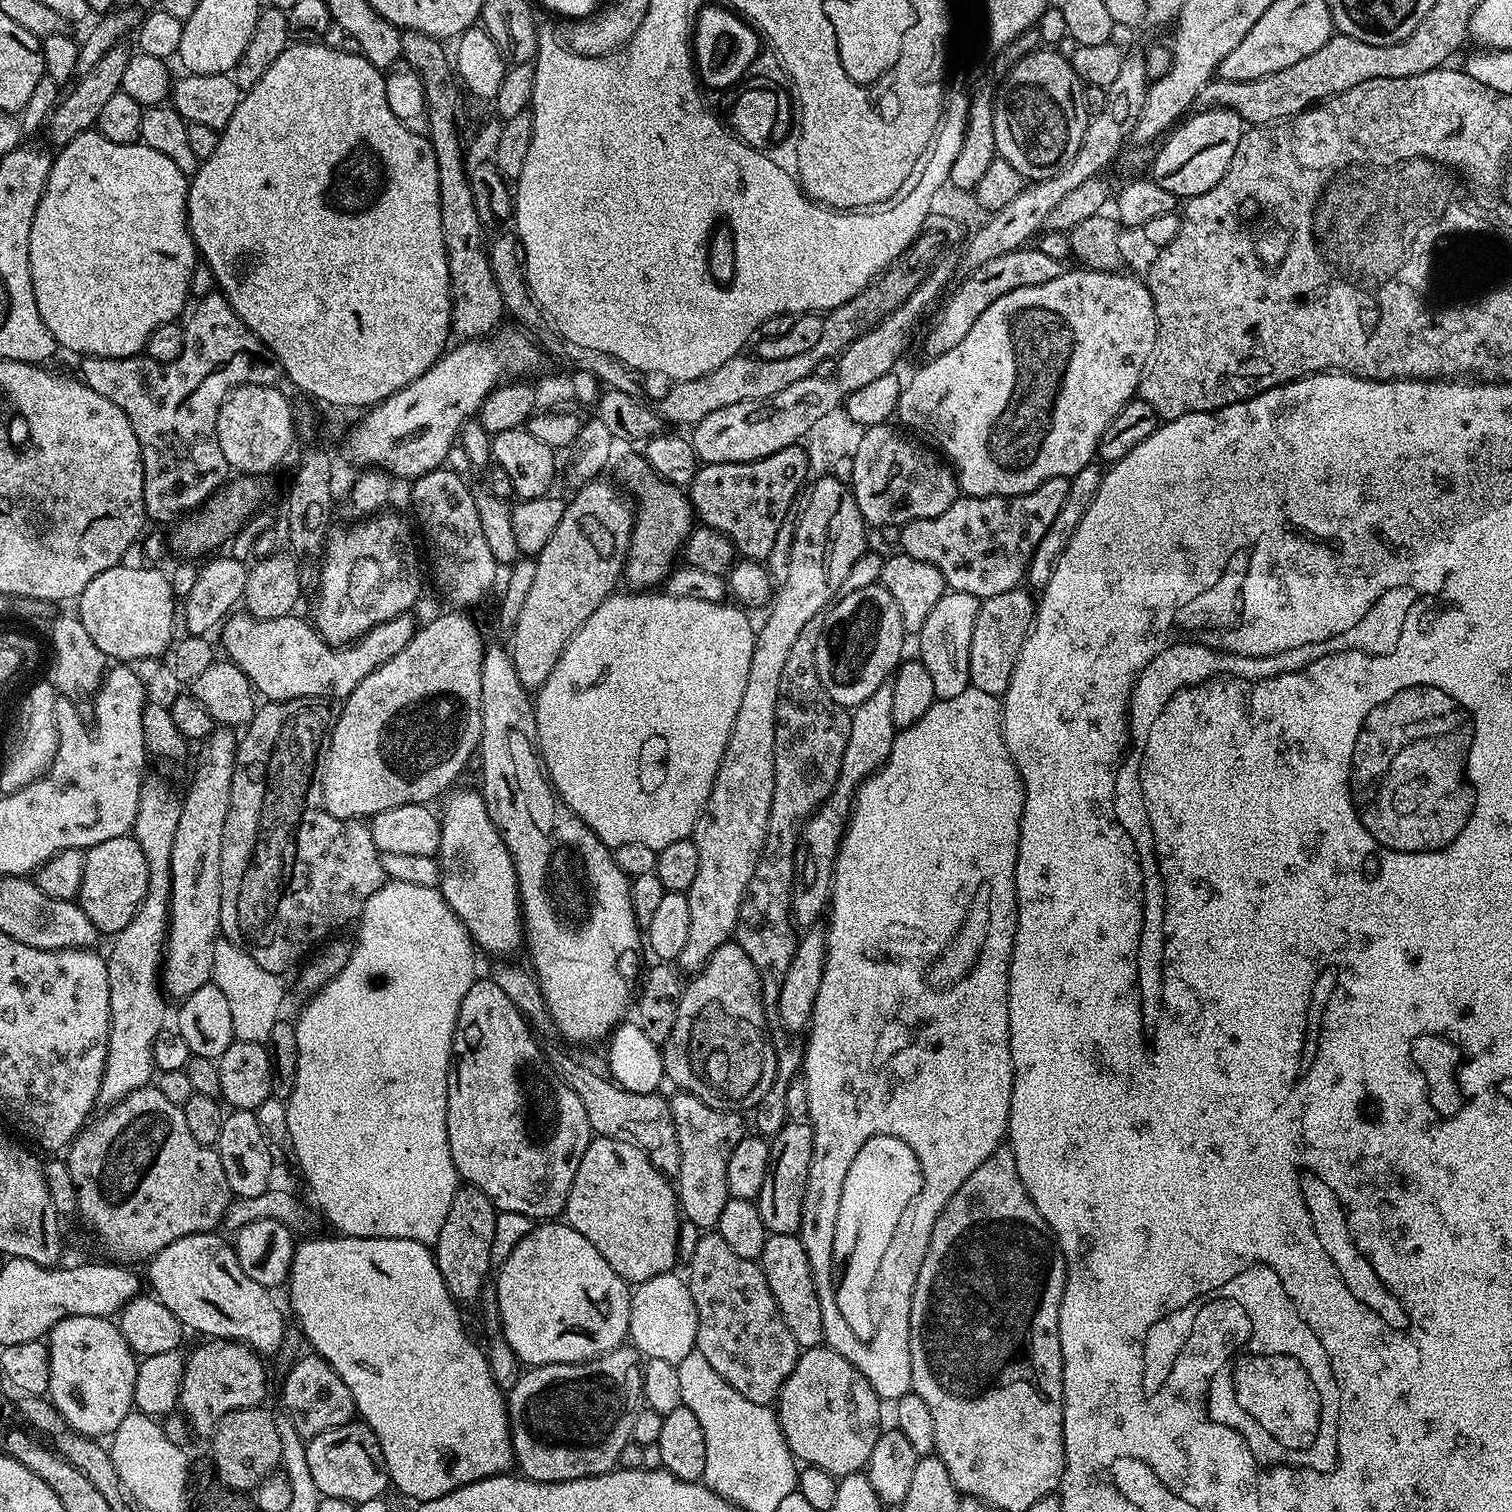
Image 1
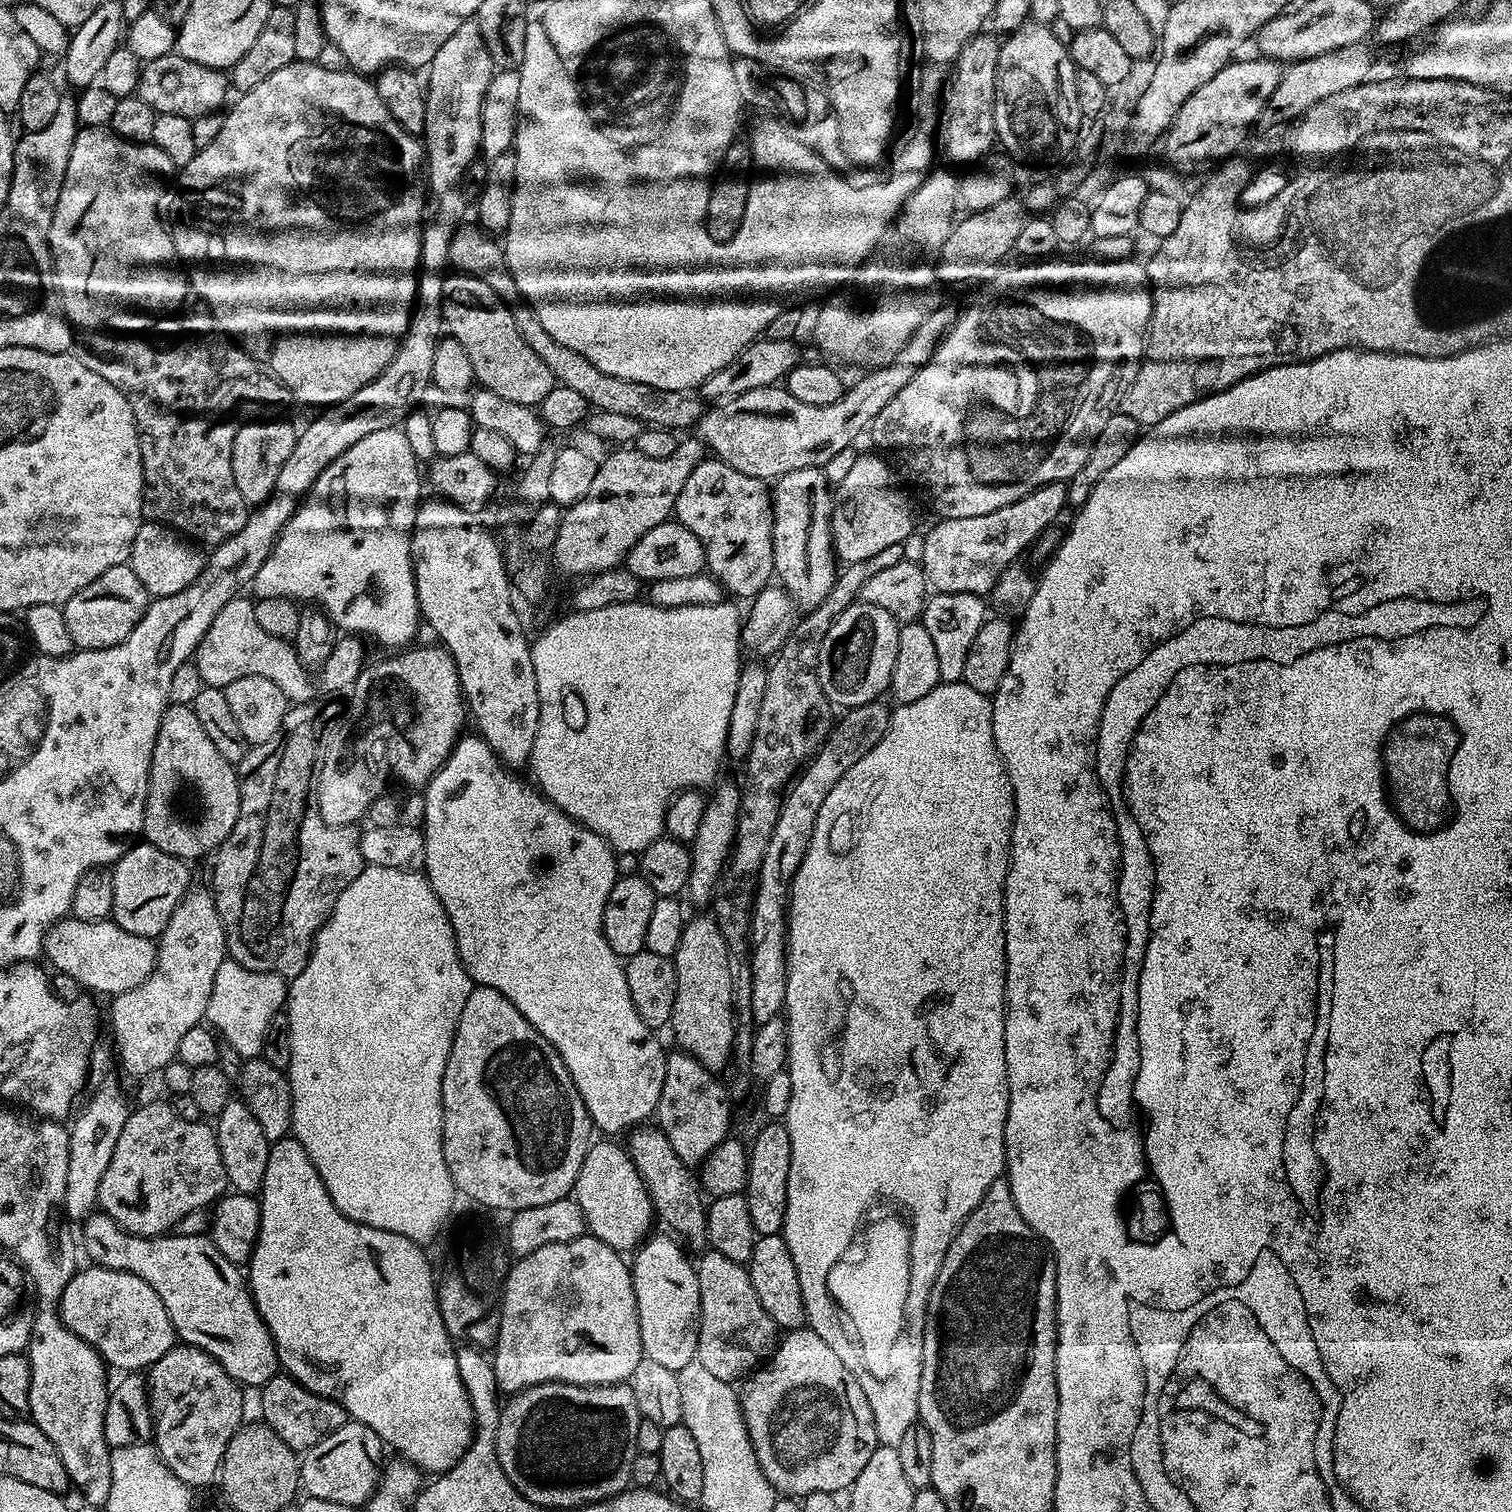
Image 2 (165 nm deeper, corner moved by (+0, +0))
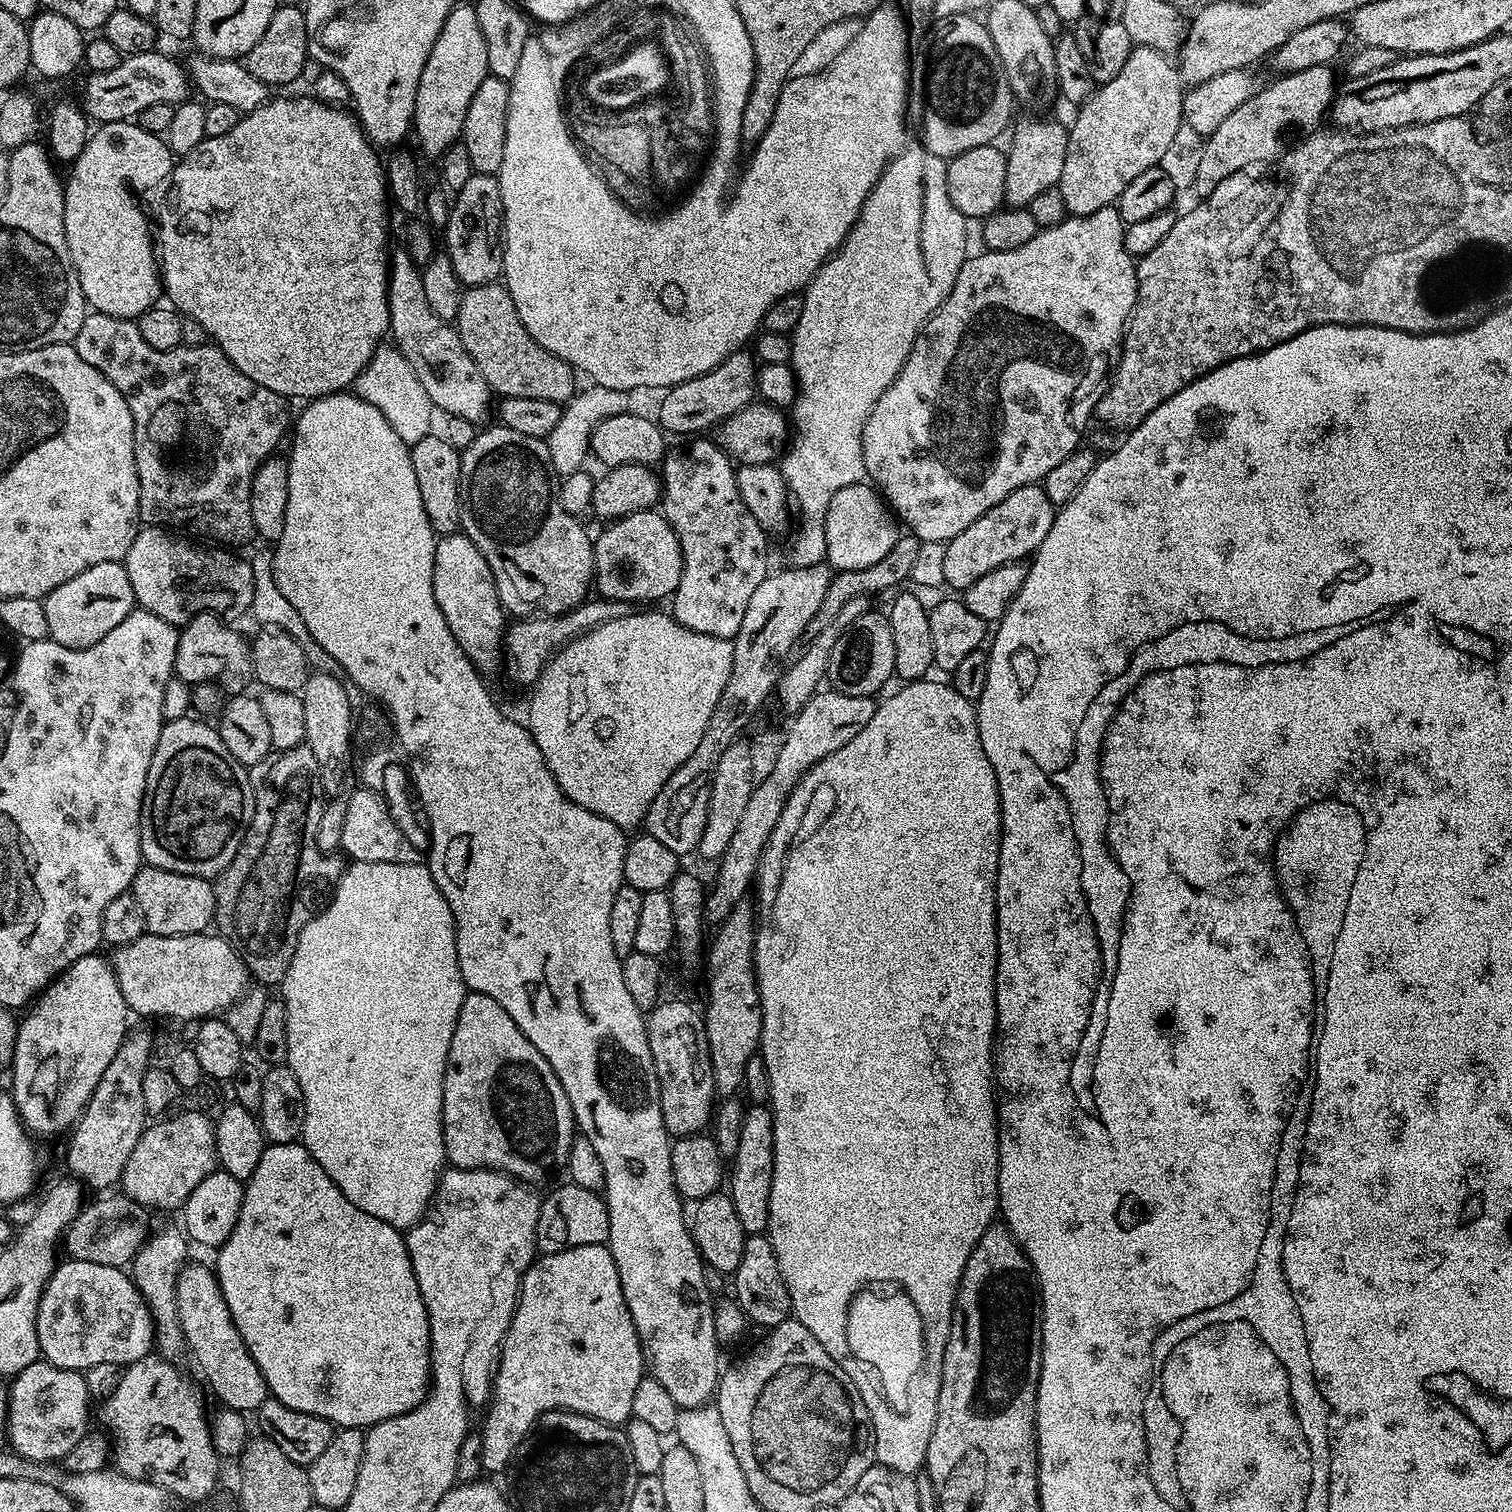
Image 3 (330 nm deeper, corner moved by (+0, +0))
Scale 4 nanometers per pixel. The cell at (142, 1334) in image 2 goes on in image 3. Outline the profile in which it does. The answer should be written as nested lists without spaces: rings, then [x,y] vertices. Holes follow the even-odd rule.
[[[71,1258],[57,1265],[44,1287],[36,1315],[36,1329],[43,1359],[60,1369],[88,1372],[96,1366],[124,1368],[151,1355],[155,1347],[155,1324],[131,1277],[123,1269]]]

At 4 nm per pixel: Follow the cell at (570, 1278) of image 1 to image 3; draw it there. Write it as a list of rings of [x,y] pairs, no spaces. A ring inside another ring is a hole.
[[[595,1244],[594,1246],[578,1246],[567,1248],[561,1252],[549,1252],[541,1255],[527,1272],[523,1273],[520,1281],[520,1295],[516,1301],[516,1311],[512,1314],[512,1321],[508,1333],[504,1335],[504,1342],[500,1349],[498,1363],[494,1368],[494,1383],[490,1393],[490,1403],[487,1405],[488,1417],[484,1420],[484,1428],[479,1429],[482,1442],[482,1468],[485,1473],[500,1472],[511,1465],[516,1448],[523,1442],[536,1426],[537,1419],[545,1416],[547,1412],[577,1412],[595,1420],[605,1420],[608,1424],[623,1425],[631,1417],[634,1406],[634,1390],[638,1390],[638,1382],[645,1379],[646,1365],[644,1352],[640,1348],[640,1339],[636,1333],[634,1322],[630,1318],[630,1310],[622,1294],[622,1282],[618,1278],[618,1266],[612,1257],[612,1251],[607,1246]]]

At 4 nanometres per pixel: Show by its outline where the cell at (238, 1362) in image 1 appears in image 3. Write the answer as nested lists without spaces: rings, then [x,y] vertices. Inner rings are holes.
[[[156,1354],[128,1365],[119,1373],[120,1381],[117,1382],[112,1397],[101,1406],[100,1416],[104,1419],[103,1427],[114,1441],[115,1471],[164,1488],[173,1497],[181,1496],[187,1502],[199,1502],[209,1499],[215,1493],[212,1491],[220,1476],[222,1460],[216,1447],[212,1445],[210,1412],[204,1409],[204,1396],[176,1366]]]

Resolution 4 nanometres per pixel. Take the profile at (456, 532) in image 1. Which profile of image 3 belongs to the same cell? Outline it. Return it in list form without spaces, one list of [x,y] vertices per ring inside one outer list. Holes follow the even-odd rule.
[[[463,534],[437,539],[434,554],[434,598],[450,626],[450,634],[462,646],[481,673],[502,664],[502,641],[506,631],[506,613],[500,603],[492,571],[478,546]]]

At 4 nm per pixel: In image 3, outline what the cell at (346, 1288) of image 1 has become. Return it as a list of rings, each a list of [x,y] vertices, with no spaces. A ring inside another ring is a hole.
[[[269,1143],[265,1147],[262,1158],[258,1162],[258,1170],[254,1170],[254,1174],[245,1183],[244,1201],[242,1202],[242,1210],[238,1214],[238,1222],[234,1226],[230,1238],[226,1238],[226,1242],[220,1245],[215,1256],[216,1264],[214,1263],[214,1271],[216,1273],[216,1280],[220,1283],[222,1298],[226,1300],[226,1306],[230,1310],[230,1318],[234,1318],[234,1326],[238,1326],[238,1334],[242,1334],[242,1342],[246,1342],[246,1350],[250,1350],[254,1362],[258,1362],[258,1370],[262,1374],[265,1384],[268,1385],[269,1393],[275,1399],[281,1400],[283,1404],[290,1406],[294,1410],[302,1410],[302,1414],[314,1414],[318,1418],[326,1418],[337,1429],[358,1428],[361,1430],[367,1430],[373,1424],[380,1424],[384,1420],[406,1414],[410,1410],[414,1410],[420,1404],[420,1401],[424,1399],[430,1387],[430,1349],[432,1347],[432,1339],[430,1338],[430,1329],[428,1328],[428,1311],[422,1302],[422,1294],[418,1290],[418,1282],[414,1278],[414,1266],[410,1262],[408,1241],[402,1235],[401,1229],[382,1222],[382,1218],[374,1218],[370,1214],[366,1214],[366,1210],[358,1210],[358,1206],[354,1206],[354,1202],[350,1202],[346,1198],[346,1194],[342,1194],[342,1190],[338,1190],[338,1186],[332,1181],[330,1174],[326,1174],[326,1170],[322,1170],[322,1166],[318,1166],[318,1162],[312,1160],[312,1157],[308,1154],[308,1149],[304,1147],[303,1143]]]

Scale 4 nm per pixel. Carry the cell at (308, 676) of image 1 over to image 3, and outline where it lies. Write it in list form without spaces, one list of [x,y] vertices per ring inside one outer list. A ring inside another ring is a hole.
[[[199,612],[183,625],[176,651],[175,679],[185,680],[190,686],[215,682],[225,693],[243,693],[253,679],[252,649],[243,634],[232,628],[235,627],[222,622],[214,612]]]

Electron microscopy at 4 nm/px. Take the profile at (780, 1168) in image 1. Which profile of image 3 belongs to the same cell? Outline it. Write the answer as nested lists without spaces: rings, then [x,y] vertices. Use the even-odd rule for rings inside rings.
[[[752,1104],[744,1113],[742,1135],[738,1154],[730,1158],[730,1179],[726,1188],[738,1213],[738,1222],[748,1236],[758,1236],[768,1231],[770,1222],[770,1186],[774,1178],[774,1118],[771,1107]]]

